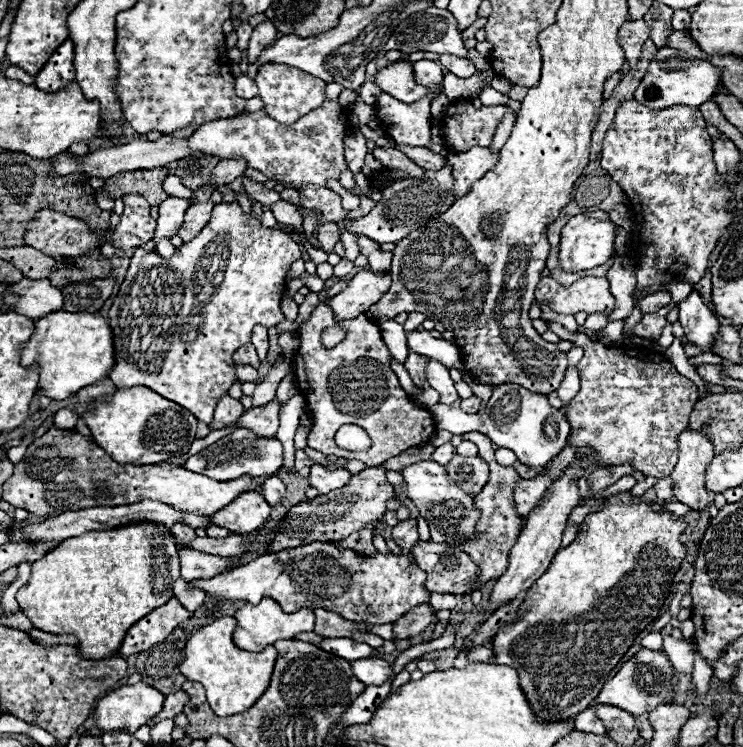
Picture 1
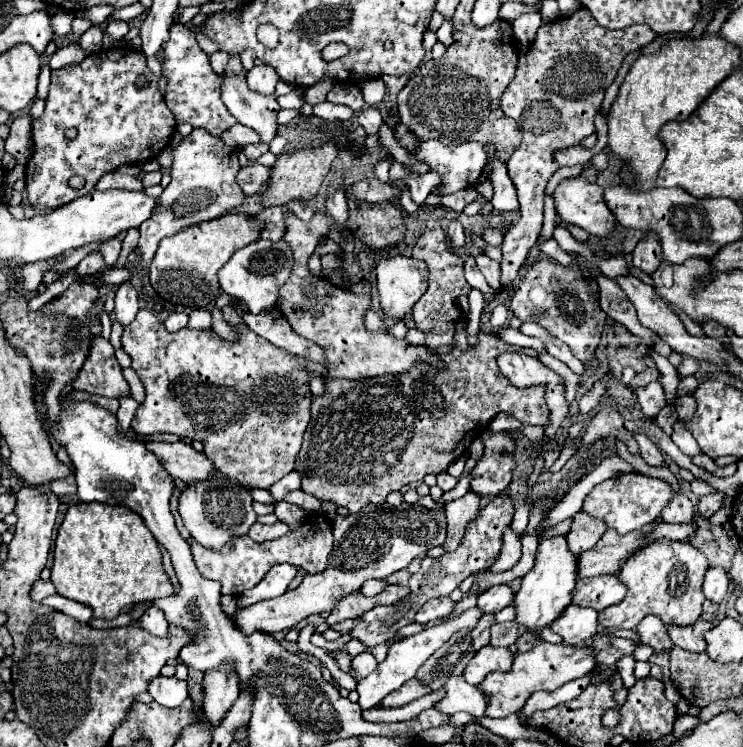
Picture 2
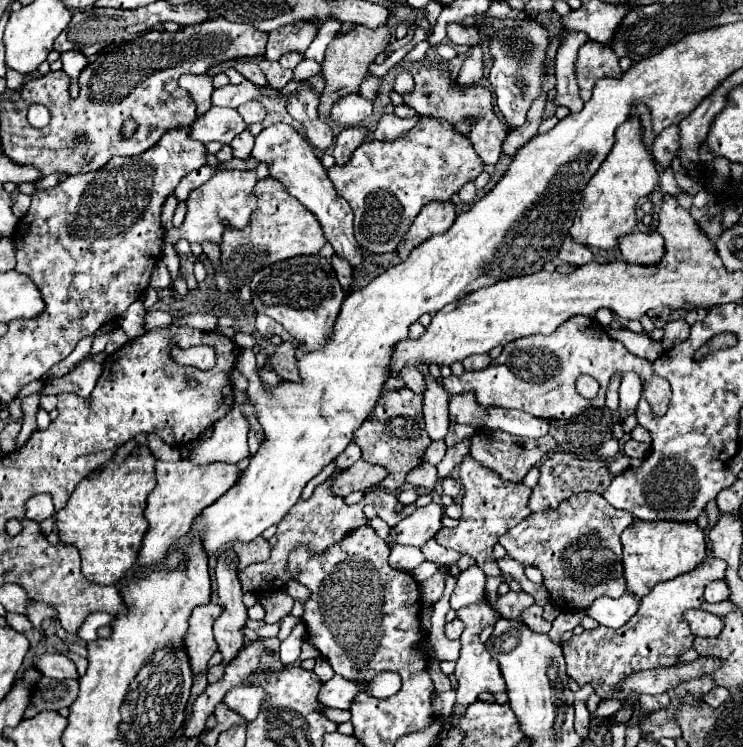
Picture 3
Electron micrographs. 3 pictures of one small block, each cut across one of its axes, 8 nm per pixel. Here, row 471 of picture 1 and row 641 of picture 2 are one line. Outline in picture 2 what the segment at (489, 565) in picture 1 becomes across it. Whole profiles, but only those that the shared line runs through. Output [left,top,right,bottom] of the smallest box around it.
[490,622,518,646]

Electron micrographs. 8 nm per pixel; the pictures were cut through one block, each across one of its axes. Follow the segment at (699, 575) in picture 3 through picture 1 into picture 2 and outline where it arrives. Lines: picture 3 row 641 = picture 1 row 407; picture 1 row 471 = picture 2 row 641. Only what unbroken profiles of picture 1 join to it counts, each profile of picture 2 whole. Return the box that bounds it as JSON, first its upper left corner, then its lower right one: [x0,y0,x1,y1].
[636,616,672,654]

